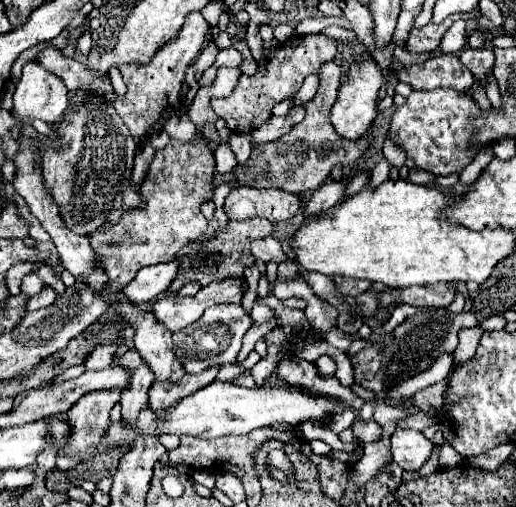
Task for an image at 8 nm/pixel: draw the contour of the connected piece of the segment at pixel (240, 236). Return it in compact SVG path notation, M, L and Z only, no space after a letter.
M252 218L252 220L242 220L242 222L228 220L226 230L218 230L214 236L208 236L208 240L188 246L190 254L182 256L184 274L180 274L180 278L176 278L176 282L172 282L172 286L168 290L178 292L178 288L184 282L200 282L202 286L208 286L210 282L220 282L226 278L244 276L244 268L254 264L254 258L250 254L250 242L256 238L270 236L274 232L274 228L276 228L276 224L262 220L262 218Z

